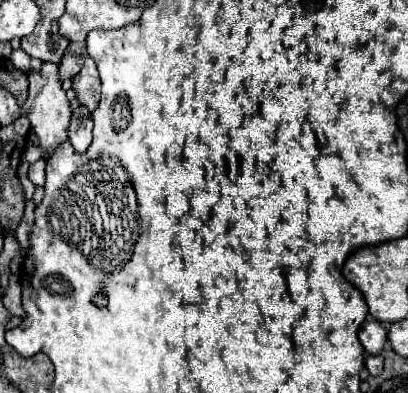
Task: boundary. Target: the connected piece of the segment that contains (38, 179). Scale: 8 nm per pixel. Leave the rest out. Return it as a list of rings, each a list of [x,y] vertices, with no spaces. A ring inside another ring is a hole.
[[[37,160],[29,166],[29,180],[35,184],[35,186],[43,186],[45,184],[45,160]]]

